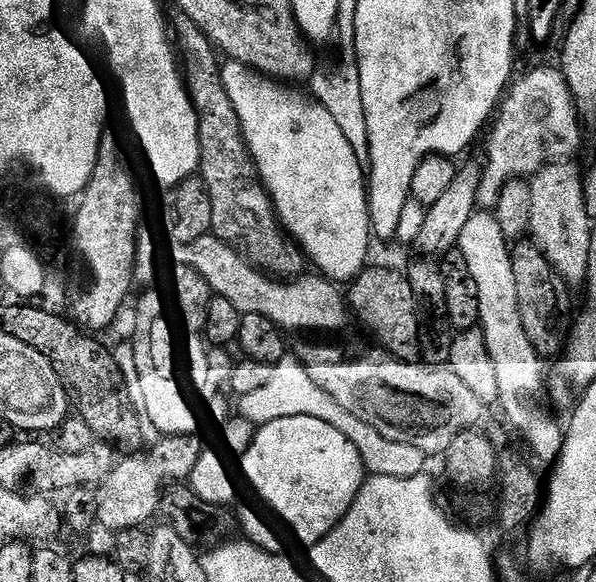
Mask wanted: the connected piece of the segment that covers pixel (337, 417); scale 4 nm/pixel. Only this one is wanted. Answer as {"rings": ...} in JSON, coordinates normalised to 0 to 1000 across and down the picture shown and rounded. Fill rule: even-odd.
{"rings":[[[482,613],[465,625],[463,648],[456,648],[456,656],[445,668],[404,680],[403,691],[404,718],[431,730],[470,723],[477,716],[530,716],[537,723],[550,723],[550,730],[570,737],[601,766],[621,816],[698,820],[716,808],[718,784],[710,775],[671,758],[651,758],[651,751],[644,751],[638,737],[617,730],[617,723],[607,723],[584,703],[577,703],[577,696],[570,696],[570,689],[559,686],[532,656],[522,632],[512,622],[498,624],[492,613]]]}

